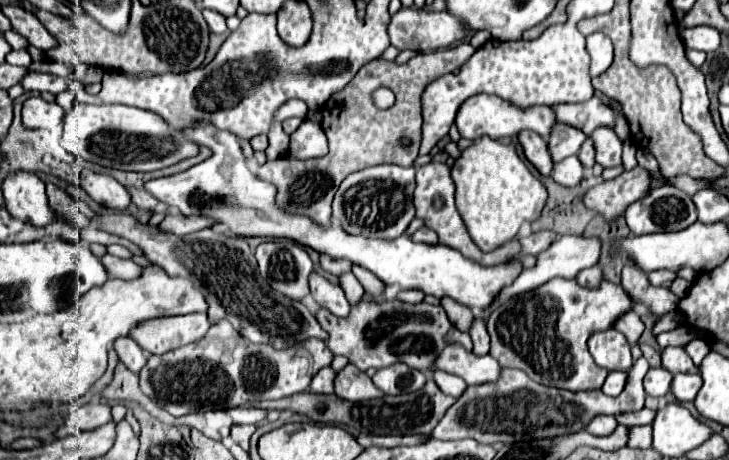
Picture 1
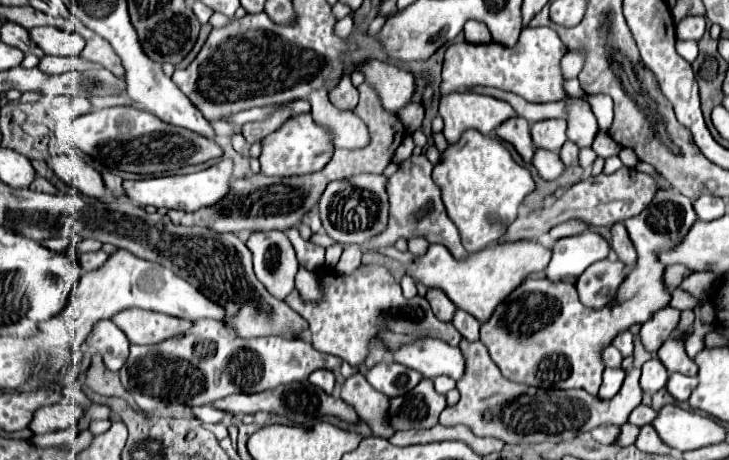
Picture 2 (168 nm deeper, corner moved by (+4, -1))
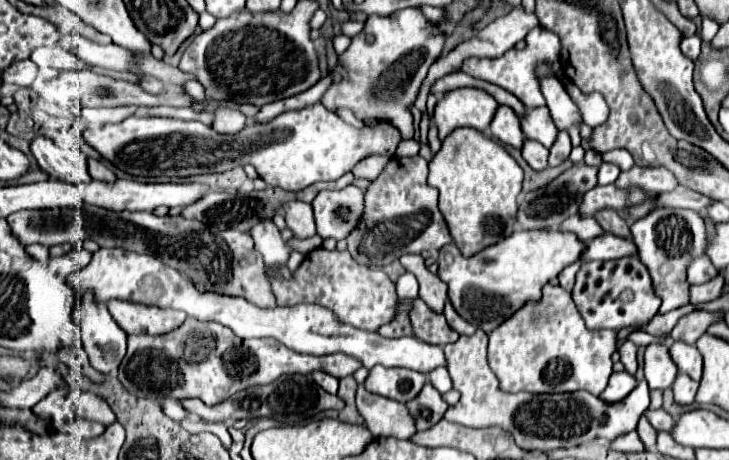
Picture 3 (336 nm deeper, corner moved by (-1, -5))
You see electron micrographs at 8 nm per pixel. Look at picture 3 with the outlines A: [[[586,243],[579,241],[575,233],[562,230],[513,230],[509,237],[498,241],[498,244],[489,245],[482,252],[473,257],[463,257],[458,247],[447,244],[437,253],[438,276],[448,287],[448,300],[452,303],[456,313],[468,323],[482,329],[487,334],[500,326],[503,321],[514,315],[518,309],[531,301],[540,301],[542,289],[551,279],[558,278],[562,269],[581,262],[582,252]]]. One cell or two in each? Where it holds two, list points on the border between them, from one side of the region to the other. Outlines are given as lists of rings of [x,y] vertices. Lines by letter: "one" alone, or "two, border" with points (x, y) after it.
A: one

